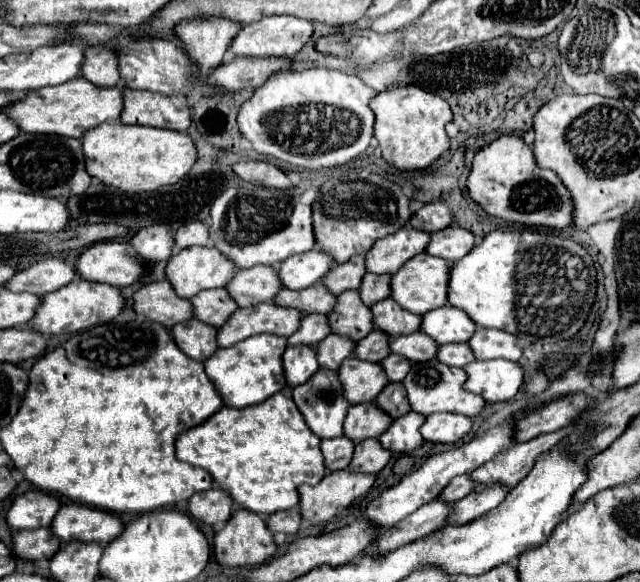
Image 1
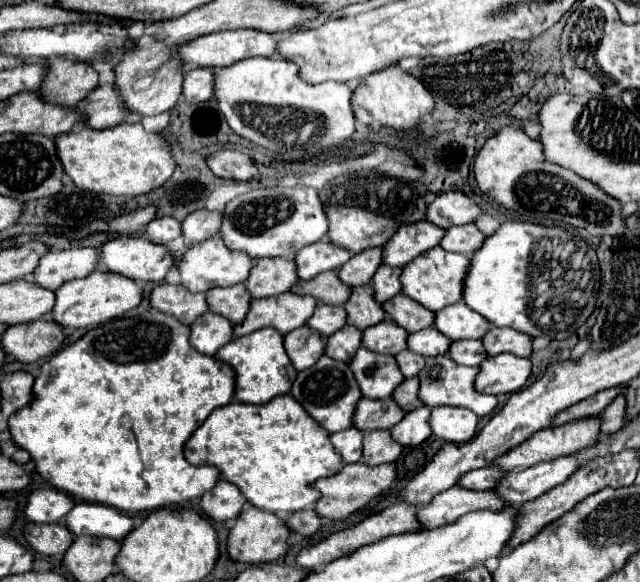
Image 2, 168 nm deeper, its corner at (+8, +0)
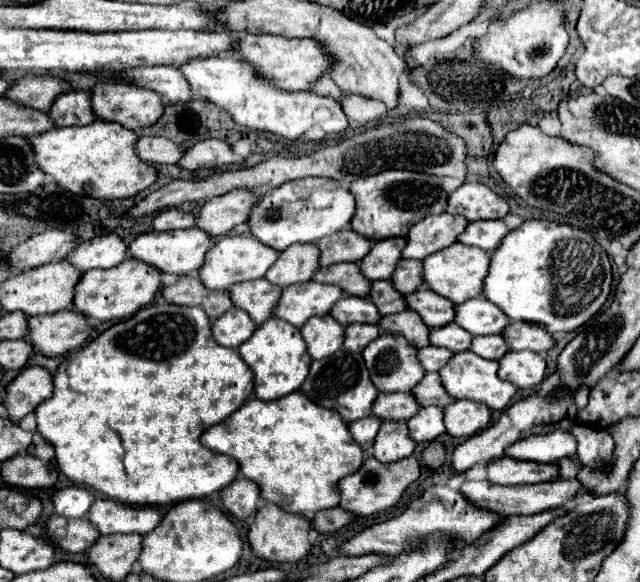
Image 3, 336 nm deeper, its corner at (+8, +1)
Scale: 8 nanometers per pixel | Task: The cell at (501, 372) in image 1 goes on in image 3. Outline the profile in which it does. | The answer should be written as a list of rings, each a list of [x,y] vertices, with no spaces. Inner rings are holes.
[[[530,350],[508,352],[500,360],[498,376],[510,380],[518,388],[536,388],[546,376],[546,360]]]

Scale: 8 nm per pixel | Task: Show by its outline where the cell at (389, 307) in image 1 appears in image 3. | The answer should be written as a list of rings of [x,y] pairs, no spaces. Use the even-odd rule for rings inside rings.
[[[426,286],[418,288],[414,294],[408,294],[406,300],[408,306],[416,310],[430,328],[440,328],[454,320],[454,302],[444,300],[444,296],[430,292]]]

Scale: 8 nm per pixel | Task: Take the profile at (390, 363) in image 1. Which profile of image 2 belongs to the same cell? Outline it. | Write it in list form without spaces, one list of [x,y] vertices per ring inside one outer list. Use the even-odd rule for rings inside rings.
[[[402,351],[396,355],[396,363],[404,377],[416,377],[418,371],[424,367],[424,357],[412,351]]]

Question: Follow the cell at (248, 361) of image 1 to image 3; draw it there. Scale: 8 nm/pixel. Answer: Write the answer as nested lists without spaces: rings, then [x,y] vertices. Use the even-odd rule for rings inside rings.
[[[270,318],[258,326],[252,338],[248,338],[238,352],[254,372],[254,396],[260,400],[278,400],[294,390],[300,390],[312,364],[300,328],[294,328],[292,324],[286,324],[286,320],[278,318]]]

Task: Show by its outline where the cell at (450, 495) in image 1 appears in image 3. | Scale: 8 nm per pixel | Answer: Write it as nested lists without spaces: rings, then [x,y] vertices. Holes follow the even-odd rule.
[[[504,456],[488,466],[488,480],[496,484],[538,484],[558,480],[556,464],[542,464],[530,460],[512,460]]]

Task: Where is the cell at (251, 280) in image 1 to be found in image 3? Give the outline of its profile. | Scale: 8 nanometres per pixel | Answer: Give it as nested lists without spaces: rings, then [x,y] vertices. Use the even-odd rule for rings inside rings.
[[[292,244],[280,252],[280,258],[266,272],[266,280],[282,288],[298,282],[308,282],[320,268],[318,256],[320,252],[316,244]]]

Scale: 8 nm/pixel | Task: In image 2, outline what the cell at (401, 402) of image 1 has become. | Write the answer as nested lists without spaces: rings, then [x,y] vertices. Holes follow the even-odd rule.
[[[416,377],[414,379],[404,379],[402,385],[398,385],[398,389],[394,389],[392,399],[406,413],[422,407],[422,401],[418,399],[418,379]]]

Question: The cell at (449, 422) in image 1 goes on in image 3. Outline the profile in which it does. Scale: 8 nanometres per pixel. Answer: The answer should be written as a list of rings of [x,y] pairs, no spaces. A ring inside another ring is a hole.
[[[456,400],[454,404],[444,408],[444,424],[450,436],[468,438],[482,432],[492,420],[490,408],[482,402]]]

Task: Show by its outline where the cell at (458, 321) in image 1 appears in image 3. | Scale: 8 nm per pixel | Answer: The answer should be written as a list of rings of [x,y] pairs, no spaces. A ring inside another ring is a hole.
[[[478,296],[456,306],[454,322],[474,336],[486,336],[502,334],[502,330],[510,324],[510,318],[496,304],[490,304],[484,296]]]

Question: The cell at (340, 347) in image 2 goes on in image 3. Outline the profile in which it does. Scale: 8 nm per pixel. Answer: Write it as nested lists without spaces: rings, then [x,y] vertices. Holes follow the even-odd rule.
[[[350,324],[346,326],[344,348],[350,352],[362,352],[366,344],[380,336],[380,328],[376,324]]]

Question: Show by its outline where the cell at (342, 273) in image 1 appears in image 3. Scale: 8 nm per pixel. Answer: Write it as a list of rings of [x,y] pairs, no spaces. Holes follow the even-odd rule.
[[[386,238],[378,240],[374,248],[360,262],[362,274],[370,280],[388,280],[402,258],[402,248],[406,246],[406,238]]]

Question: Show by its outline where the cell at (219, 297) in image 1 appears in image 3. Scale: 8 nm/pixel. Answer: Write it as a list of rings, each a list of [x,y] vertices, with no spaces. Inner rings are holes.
[[[266,278],[240,282],[230,288],[234,306],[244,308],[258,326],[274,316],[274,304],[278,304],[278,296],[282,296],[282,288],[270,284]]]

